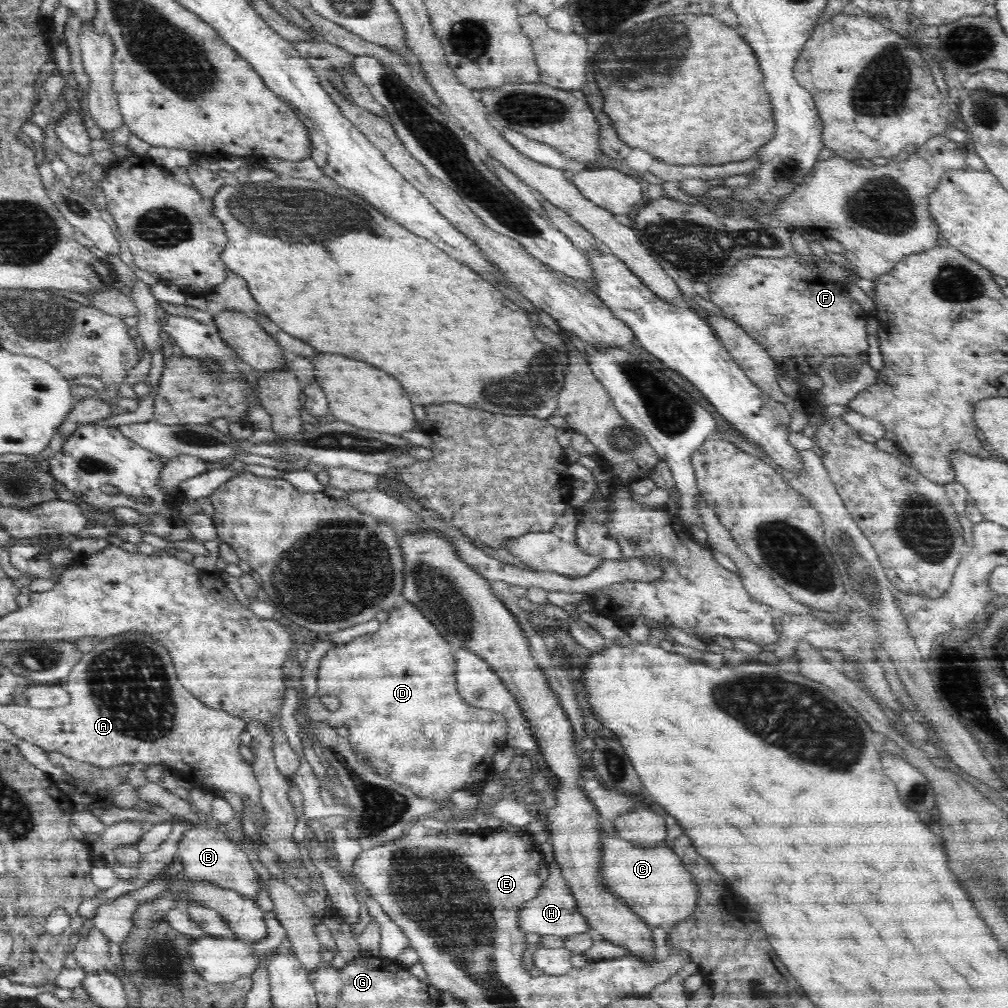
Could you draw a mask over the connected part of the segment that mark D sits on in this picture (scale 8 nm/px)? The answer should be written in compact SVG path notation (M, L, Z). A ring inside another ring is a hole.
M403 600L402 603L394 609L391 609L386 621L380 623L379 629L376 632L364 634L354 638L348 644L334 646L333 650L330 650L324 658L321 659L320 668L318 668L317 678L317 691L314 696L311 696L307 702L307 715L311 720L318 722L325 722L328 726L334 728L340 728L340 724L348 724L348 730L350 734L347 734L350 746L352 748L360 748L360 750L354 750L358 754L362 754L366 760L370 760L374 764L374 770L378 774L392 778L396 782L402 782L404 786L410 788L414 794L420 798L426 798L435 804L444 806L446 798L450 798L452 792L456 790L462 790L464 786L482 784L485 782L486 777L492 772L494 754L500 752L502 748L507 746L507 734L509 724L503 714L496 711L471 707L456 690L456 667L457 660L454 660L454 654L452 654L452 648L448 646L448 642L444 640L443 635L440 636L436 632L437 628L430 619L426 618L420 611L418 606L414 606L411 602ZM322 696L336 696L340 700L340 708L336 712L330 712L325 709L320 698Z

